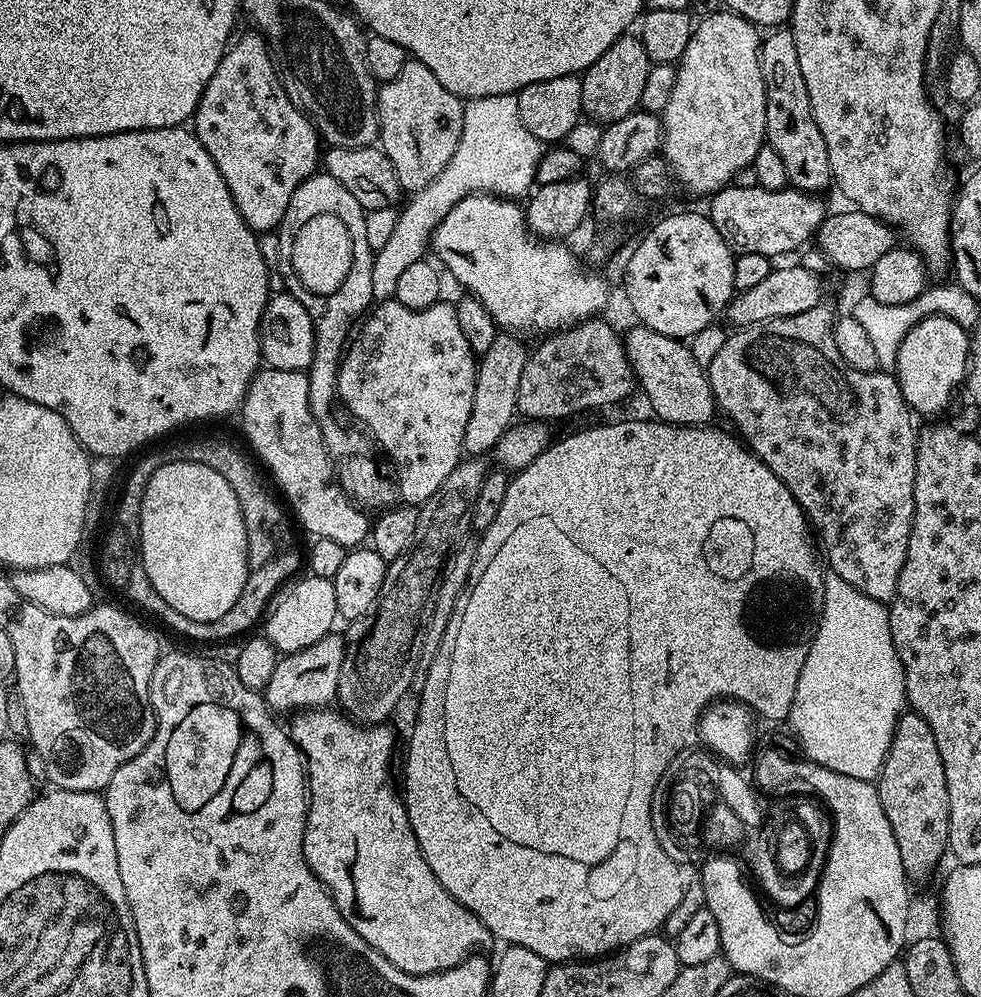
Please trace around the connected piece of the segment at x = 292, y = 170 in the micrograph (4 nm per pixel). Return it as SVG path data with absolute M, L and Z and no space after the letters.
M259 34L242 37L237 44L235 41L224 53L222 62L218 62L218 70L214 70L214 78L210 78L210 82L196 107L194 131L198 142L202 142L206 154L210 154L210 158L214 158L214 166L218 166L218 174L222 174L222 178L226 182L226 186L234 198L234 206L238 206L238 214L257 234L268 232L271 228L272 231L279 229L280 219L286 214L286 206L290 206L290 198L294 198L294 190L298 190L298 186L302 186L302 182L306 182L306 178L316 175L322 164L322 147L320 148L322 137L316 131L316 125L308 119L301 109L296 107L295 102L288 98L286 90L280 85L280 79L276 76L276 68L272 65L272 55L268 52L268 45L265 44L264 37Z

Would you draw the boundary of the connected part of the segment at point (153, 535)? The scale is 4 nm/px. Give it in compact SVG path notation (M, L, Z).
M169 460L146 482L140 510L139 558L154 590L194 622L222 618L248 581L242 510L230 482L210 466Z

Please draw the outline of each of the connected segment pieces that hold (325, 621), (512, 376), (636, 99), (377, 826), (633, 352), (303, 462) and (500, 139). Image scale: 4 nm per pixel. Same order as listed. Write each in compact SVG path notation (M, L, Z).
M304 574L285 584L272 597L262 620L262 635L274 645L277 653L287 654L306 650L306 646L314 646L318 638L333 631L332 623L337 623L337 620L332 581Z
M497 334L494 342L490 345L490 350L479 357L476 369L476 385L474 386L474 402L470 410L470 422L466 422L464 431L464 456L468 458L484 458L495 449L498 438L506 434L506 430L512 427L517 419L516 403L518 402L518 382L522 382L522 370L526 370L530 352L519 335Z
M639 35L619 36L614 46L610 46L610 50L606 50L606 54L602 54L602 58L598 58L598 62L591 64L580 76L583 115L597 120L600 126L610 126L618 122L618 118L626 118L626 114L637 111L649 67L646 46L642 46Z
M325 706L299 711L292 718L290 727L292 741L299 748L306 765L306 862L312 873L324 883L324 888L332 895L332 901L352 925L357 937L398 966L398 970L421 976L457 968L465 957L480 950L490 940L490 933L475 911L468 906L463 908L460 905L463 903L449 891L445 881L437 872L430 870L418 846L401 793L388 777L392 772L392 755L396 752L396 736L388 729L387 723L363 726L343 711L332 710Z
M635 326L627 333L623 333L624 353L632 367L635 383L648 395L652 403L655 419L665 424L679 424L681 426L708 426L718 416L716 399L712 393L712 387L708 381L708 374L703 363L696 361L696 356L687 348L683 339L666 334L658 334L658 330L649 330L643 326Z
M261 367L246 390L242 405L243 412L244 432L248 435L253 450L260 455L259 463L261 465L264 463L272 471L273 478L280 483L280 488L284 491L285 498L292 503L301 526L306 531L312 532L313 537L330 538L346 550L363 545L370 536L370 520L367 520L364 517L367 515L349 500L347 494L340 489L340 483L334 478L332 461L328 458L320 427L314 414L310 414L310 386L307 375L294 370Z
M477 96L469 99L464 105L462 118L462 138L458 138L458 150L454 150L454 158L438 174L438 178L430 186L418 190L407 198L408 205L400 212L400 217L392 224L384 245L377 247L372 261L372 295L377 301L391 300L398 290L398 277L414 262L425 259L429 251L432 236L436 228L454 210L458 202L467 196L487 194L505 198L524 198L529 195L536 178L536 167L542 155L542 141L534 138L530 130L522 122L522 114L518 114L518 98L510 96Z

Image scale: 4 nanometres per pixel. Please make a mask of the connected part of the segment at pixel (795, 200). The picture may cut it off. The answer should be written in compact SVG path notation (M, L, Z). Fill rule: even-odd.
M729 186L721 188L711 197L712 205L706 209L706 215L733 253L744 252L776 258L802 247L807 240L811 241L815 237L826 215L820 199L819 195L797 192L791 186L782 190L766 190L759 186Z

